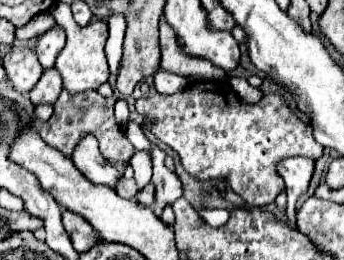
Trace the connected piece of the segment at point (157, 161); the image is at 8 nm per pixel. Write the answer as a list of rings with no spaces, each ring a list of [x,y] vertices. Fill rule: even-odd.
[[[150,144],[150,146],[152,146],[150,148],[150,158],[152,158],[152,166],[154,166],[152,182],[156,186],[156,202],[154,202],[152,210],[160,216],[162,206],[174,204],[184,194],[184,188],[182,188],[182,182],[180,182],[178,174],[164,166],[164,158],[166,158],[164,150],[158,148],[156,144]]]

